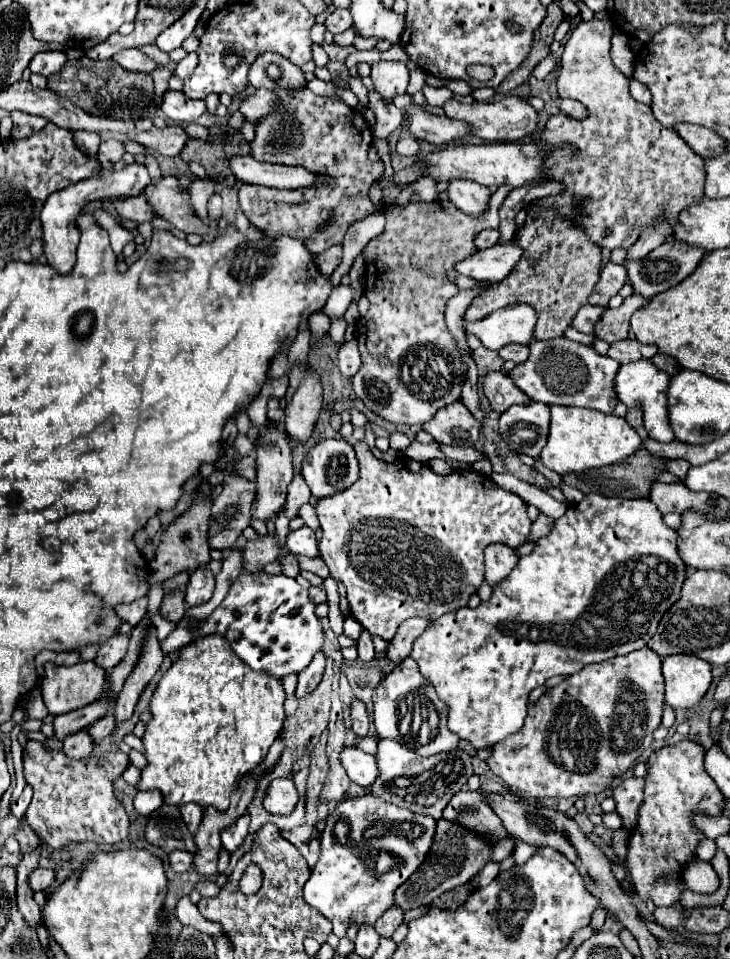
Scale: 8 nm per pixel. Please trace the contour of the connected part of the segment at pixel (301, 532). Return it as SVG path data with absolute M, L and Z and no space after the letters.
M302 526L296 532L290 532L286 538L286 546L294 554L304 554L308 558L318 556L318 543L314 536L314 530L308 526Z

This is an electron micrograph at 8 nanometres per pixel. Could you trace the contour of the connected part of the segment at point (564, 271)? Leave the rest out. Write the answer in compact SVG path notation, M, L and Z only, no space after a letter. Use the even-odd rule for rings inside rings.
M542 210L528 216L524 226L518 228L516 244L522 248L522 256L514 270L502 282L492 284L484 294L476 296L464 318L480 320L502 306L524 302L530 304L538 316L532 340L560 338L570 326L570 320L584 304L588 304L588 296L594 292L602 264L600 248L588 238L582 226L562 218L556 210Z

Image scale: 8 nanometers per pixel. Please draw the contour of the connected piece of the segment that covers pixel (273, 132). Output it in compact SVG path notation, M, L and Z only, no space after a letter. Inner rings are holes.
M308 88L298 92L278 92L286 112L268 114L256 126L252 156L260 162L278 162L288 166L304 166L318 174L332 176L332 184L302 190L276 190L266 186L242 184L240 208L254 228L262 234L292 236L304 240L312 254L320 254L332 244L340 244L346 228L372 212L368 188L384 174L382 162L368 160L372 132L360 112L348 108L334 96L316 96ZM288 156L288 162L284 158Z

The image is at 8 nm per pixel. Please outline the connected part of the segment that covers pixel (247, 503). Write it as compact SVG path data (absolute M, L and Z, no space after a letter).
M232 466L224 468L224 492L214 498L210 516L208 546L228 550L250 522L252 500L256 498L256 484L230 474Z

